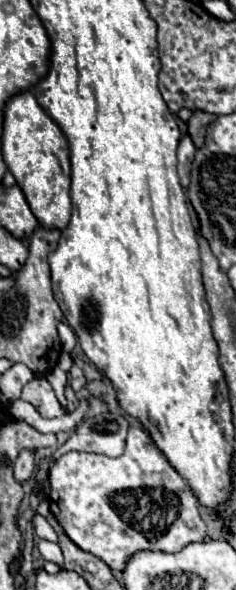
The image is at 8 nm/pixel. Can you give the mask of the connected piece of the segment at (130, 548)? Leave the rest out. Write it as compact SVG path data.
M129 427L125 453L117 459L97 453L83 453L83 451L69 451L61 455L49 471L49 487L51 487L49 507L53 499L53 515L65 529L67 537L77 547L103 559L111 569L117 571L123 571L127 559L139 549L159 549L175 553L187 543L203 541L207 533L205 523L199 515L199 501L191 493L185 479L169 465L163 453L155 447L149 433L141 427Z

